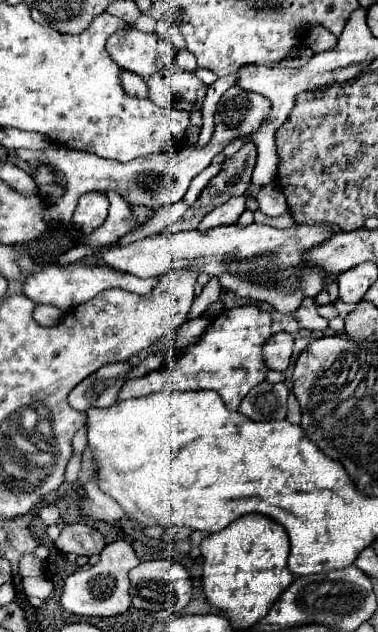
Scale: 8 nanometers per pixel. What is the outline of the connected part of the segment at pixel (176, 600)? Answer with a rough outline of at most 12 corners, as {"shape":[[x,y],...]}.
{"shape":[[171,559],[129,573],[135,609],[179,613],[189,573]]}

